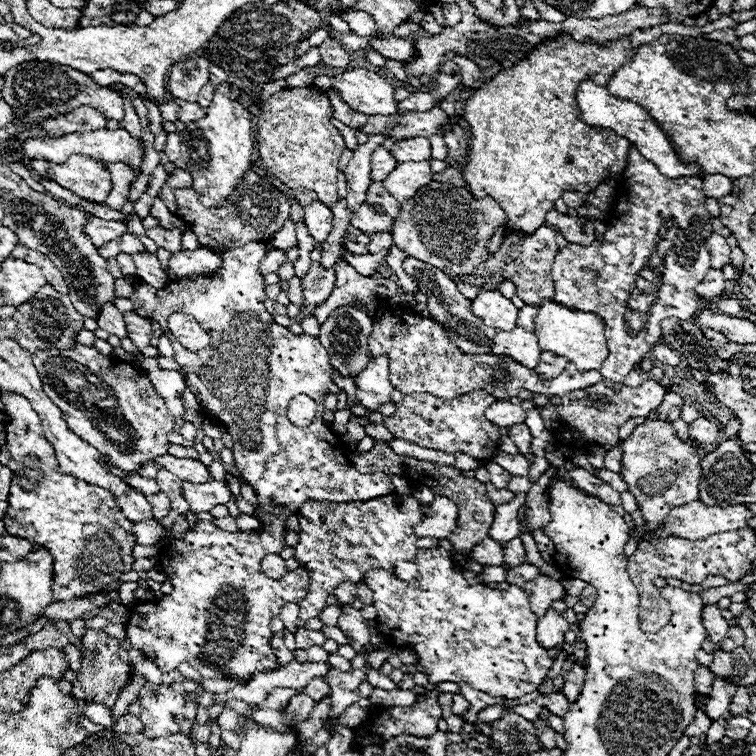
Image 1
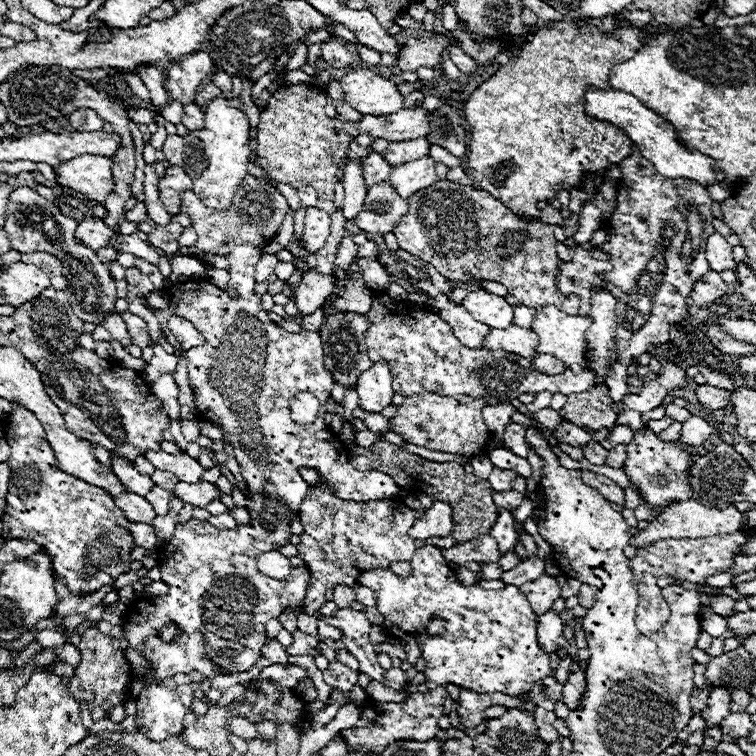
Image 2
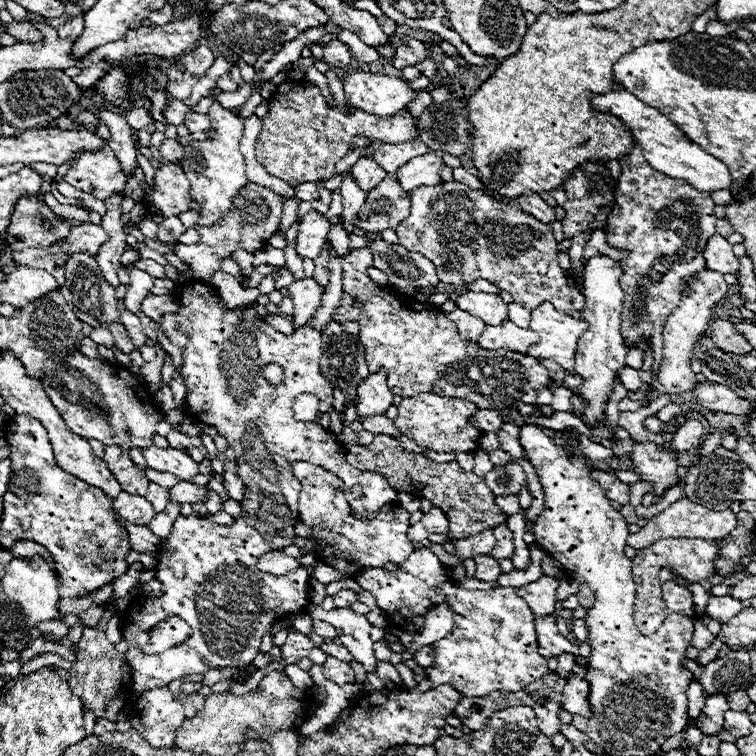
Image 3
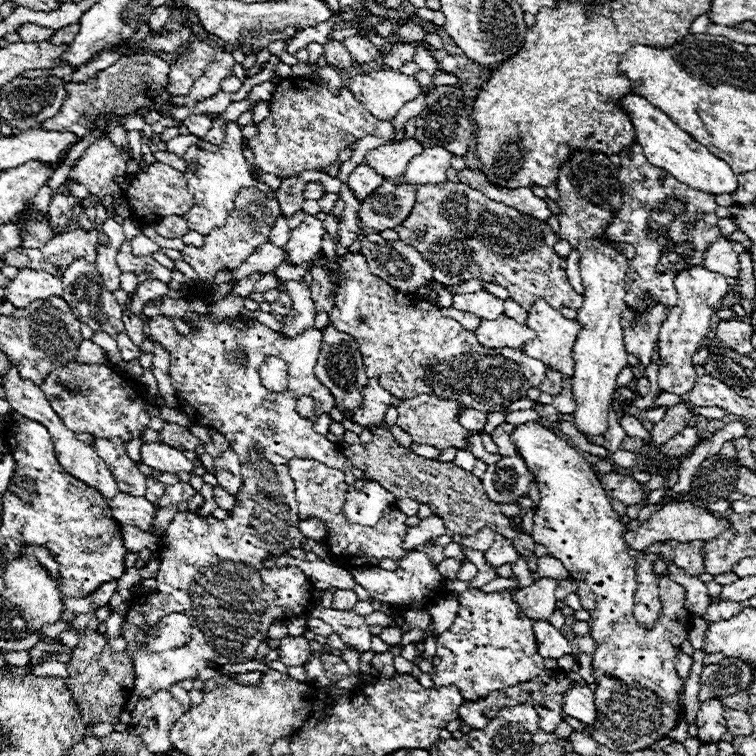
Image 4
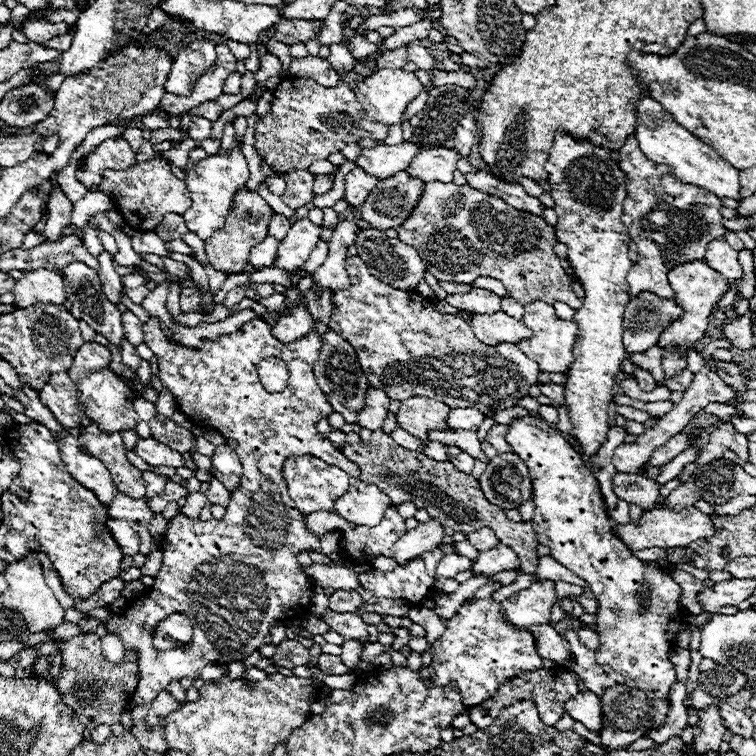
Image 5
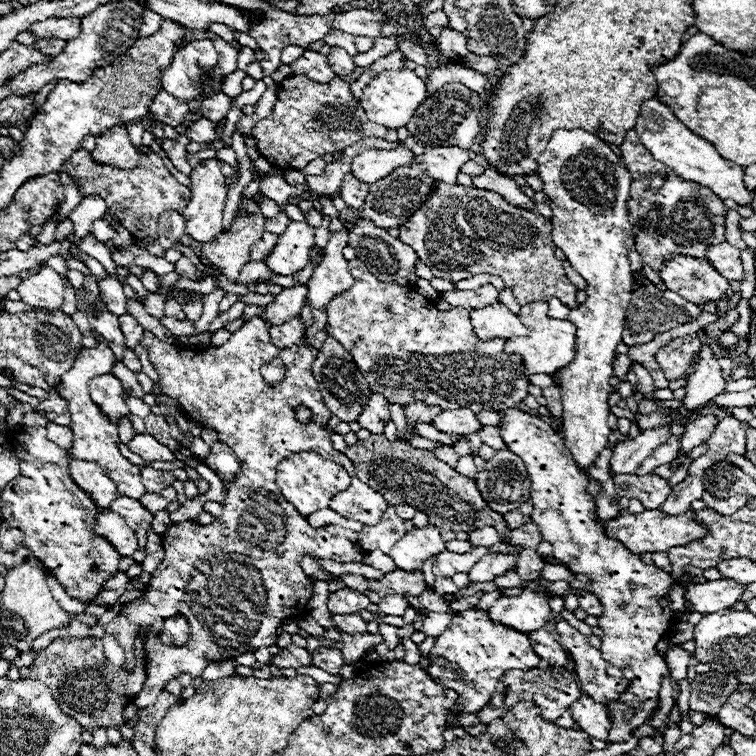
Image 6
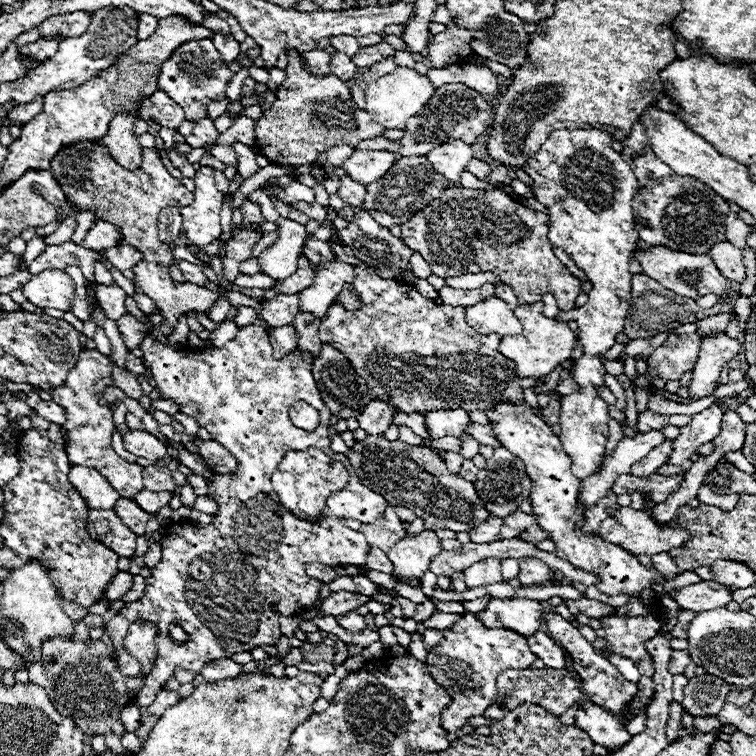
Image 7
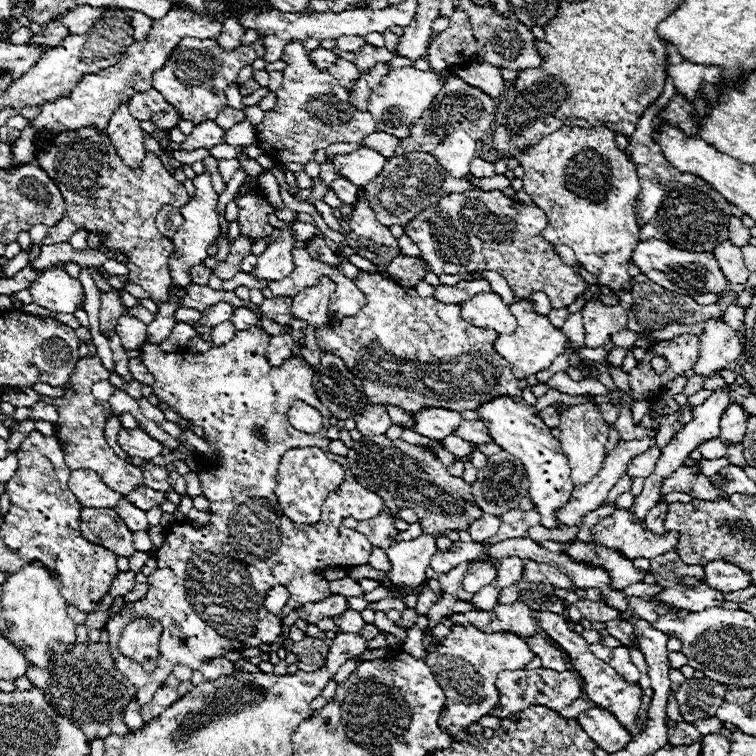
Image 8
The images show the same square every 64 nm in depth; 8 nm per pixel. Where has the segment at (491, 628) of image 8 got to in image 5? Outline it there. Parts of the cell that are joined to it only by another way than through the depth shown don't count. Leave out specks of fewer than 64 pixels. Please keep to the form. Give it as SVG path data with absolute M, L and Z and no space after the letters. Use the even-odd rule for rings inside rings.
M540 580L534 582L530 588L520 590L518 594L506 598L502 602L502 610L508 618L508 622L530 628L536 624L548 624L550 622L550 608L556 602L554 582L552 580ZM422 606L412 608L406 616L412 618L412 622L420 624L420 626L426 630L426 640L428 640L430 646L442 636L442 632L444 632L446 626L448 626L448 620L440 618L434 610L428 610L428 608L422 608ZM434 636L438 636L438 638L434 638Z

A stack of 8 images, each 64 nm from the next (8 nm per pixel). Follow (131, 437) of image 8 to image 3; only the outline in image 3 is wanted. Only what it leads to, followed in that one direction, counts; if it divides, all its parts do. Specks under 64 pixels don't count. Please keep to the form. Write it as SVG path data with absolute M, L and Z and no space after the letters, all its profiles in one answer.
M148 446L142 450L144 460L150 468L160 470L160 472L172 472L180 476L180 480L192 480L192 476L198 474L198 464L182 450L176 448L158 448L158 446Z

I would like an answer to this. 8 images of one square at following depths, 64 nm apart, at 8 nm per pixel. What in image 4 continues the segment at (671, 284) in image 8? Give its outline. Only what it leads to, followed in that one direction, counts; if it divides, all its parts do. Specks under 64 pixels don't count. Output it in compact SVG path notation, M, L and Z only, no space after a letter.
M694 266L690 270L682 270L676 274L674 288L678 294L678 304L668 314L668 320L660 328L660 338L658 338L658 348L662 354L662 366L658 372L658 386L666 392L684 396L686 392L692 390L692 384L698 378L690 360L696 354L696 350L700 348L700 344L704 342L704 338L708 336L714 306L726 296L730 286L722 274L712 272L704 266Z

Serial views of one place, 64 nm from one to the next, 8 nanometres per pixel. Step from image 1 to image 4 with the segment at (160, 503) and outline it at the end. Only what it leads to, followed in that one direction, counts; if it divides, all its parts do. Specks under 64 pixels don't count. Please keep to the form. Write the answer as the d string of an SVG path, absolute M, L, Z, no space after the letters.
M152 476L146 478L146 486L148 486L148 490L146 490L146 498L152 500L152 502L158 500L158 498L164 494L164 484L158 482L158 480L152 478Z

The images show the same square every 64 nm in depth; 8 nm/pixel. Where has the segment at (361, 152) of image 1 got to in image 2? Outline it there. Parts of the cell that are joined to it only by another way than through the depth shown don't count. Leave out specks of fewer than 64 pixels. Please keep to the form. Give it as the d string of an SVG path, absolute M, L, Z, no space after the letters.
M354 160L350 162L344 172L342 172L342 186L344 186L344 206L342 212L348 220L352 220L366 198L366 188L364 188L364 180L362 180L362 168L360 168L362 160Z

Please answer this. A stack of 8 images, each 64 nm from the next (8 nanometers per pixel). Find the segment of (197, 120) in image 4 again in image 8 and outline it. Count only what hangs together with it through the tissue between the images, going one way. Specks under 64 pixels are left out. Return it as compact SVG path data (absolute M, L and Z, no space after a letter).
M204 120L196 124L192 134L182 142L182 150L198 150L198 148L214 148L224 142L224 130L214 120Z

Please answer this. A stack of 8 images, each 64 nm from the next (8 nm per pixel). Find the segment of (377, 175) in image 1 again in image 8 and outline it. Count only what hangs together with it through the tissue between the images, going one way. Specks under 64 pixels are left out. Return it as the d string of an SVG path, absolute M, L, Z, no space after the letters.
M336 178L332 184L330 184L330 190L344 202L344 204L354 204L356 202L356 192L358 188L348 184L348 180L340 180Z

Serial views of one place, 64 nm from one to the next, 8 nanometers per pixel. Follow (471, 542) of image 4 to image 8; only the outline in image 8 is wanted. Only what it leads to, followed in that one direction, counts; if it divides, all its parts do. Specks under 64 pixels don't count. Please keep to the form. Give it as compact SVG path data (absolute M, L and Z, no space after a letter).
M482 514L478 520L474 520L468 526L468 532L470 532L470 536L472 536L474 542L480 542L480 540L486 540L486 538L494 536L498 528L500 528L500 518L498 516Z

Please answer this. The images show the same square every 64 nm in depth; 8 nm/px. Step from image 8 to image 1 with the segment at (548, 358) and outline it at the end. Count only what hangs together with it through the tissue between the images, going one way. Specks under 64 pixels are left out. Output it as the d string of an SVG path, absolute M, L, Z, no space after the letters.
M544 302L542 306L538 306L534 328L540 340L540 350L550 350L558 356L568 358L580 372L600 368L604 358L608 356L604 326L594 312L570 312L566 306L560 306L556 302Z

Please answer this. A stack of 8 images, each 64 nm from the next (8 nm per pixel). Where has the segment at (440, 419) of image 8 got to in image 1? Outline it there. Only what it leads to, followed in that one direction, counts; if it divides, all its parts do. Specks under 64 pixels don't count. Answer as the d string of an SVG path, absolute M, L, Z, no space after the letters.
M500 400L500 402L492 404L490 408L486 408L486 418L488 418L492 424L500 426L500 428L508 428L508 426L512 426L512 424L524 422L526 412L524 412L520 406L508 402L508 400Z

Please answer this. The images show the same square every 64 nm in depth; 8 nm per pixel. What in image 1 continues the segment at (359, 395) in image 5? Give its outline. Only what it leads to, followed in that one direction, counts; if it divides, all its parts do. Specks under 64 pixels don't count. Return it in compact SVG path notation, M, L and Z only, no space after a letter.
M336 308L328 320L320 326L320 342L324 344L330 360L330 366L340 374L340 376L352 376L356 378L370 362L370 352L368 352L368 336L372 332L372 320L370 316L360 310L360 308Z

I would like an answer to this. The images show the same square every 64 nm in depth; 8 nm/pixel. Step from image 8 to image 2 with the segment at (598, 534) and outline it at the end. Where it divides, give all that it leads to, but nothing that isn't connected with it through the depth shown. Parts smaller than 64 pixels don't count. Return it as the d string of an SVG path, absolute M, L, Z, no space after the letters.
M684 500L684 502L666 506L660 516L656 516L652 522L648 522L648 528L640 530L638 534L634 534L630 538L630 544L636 548L644 548L644 546L648 546L656 540L664 540L664 538L722 536L722 534L732 534L732 532L740 530L740 522L742 522L742 512L738 512L734 506L730 506L726 510L718 510L718 508L708 508L704 504L698 504L696 500Z

